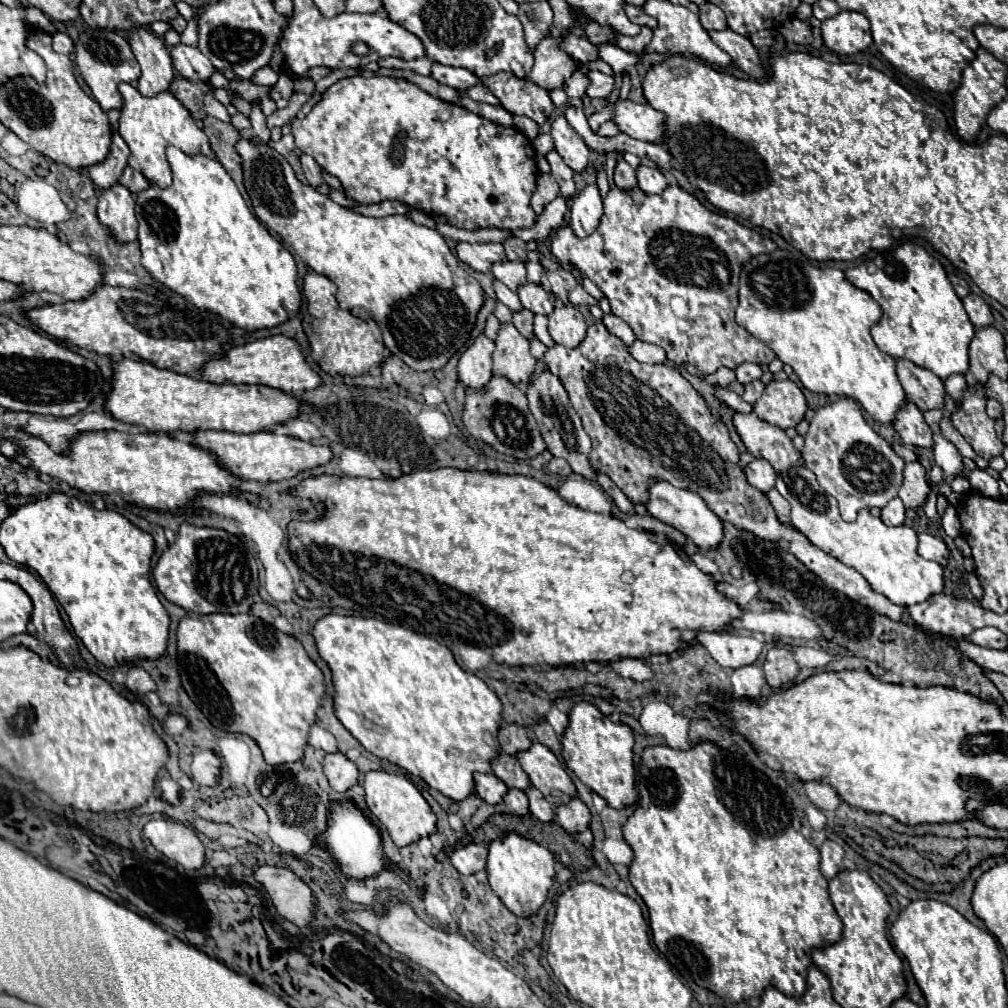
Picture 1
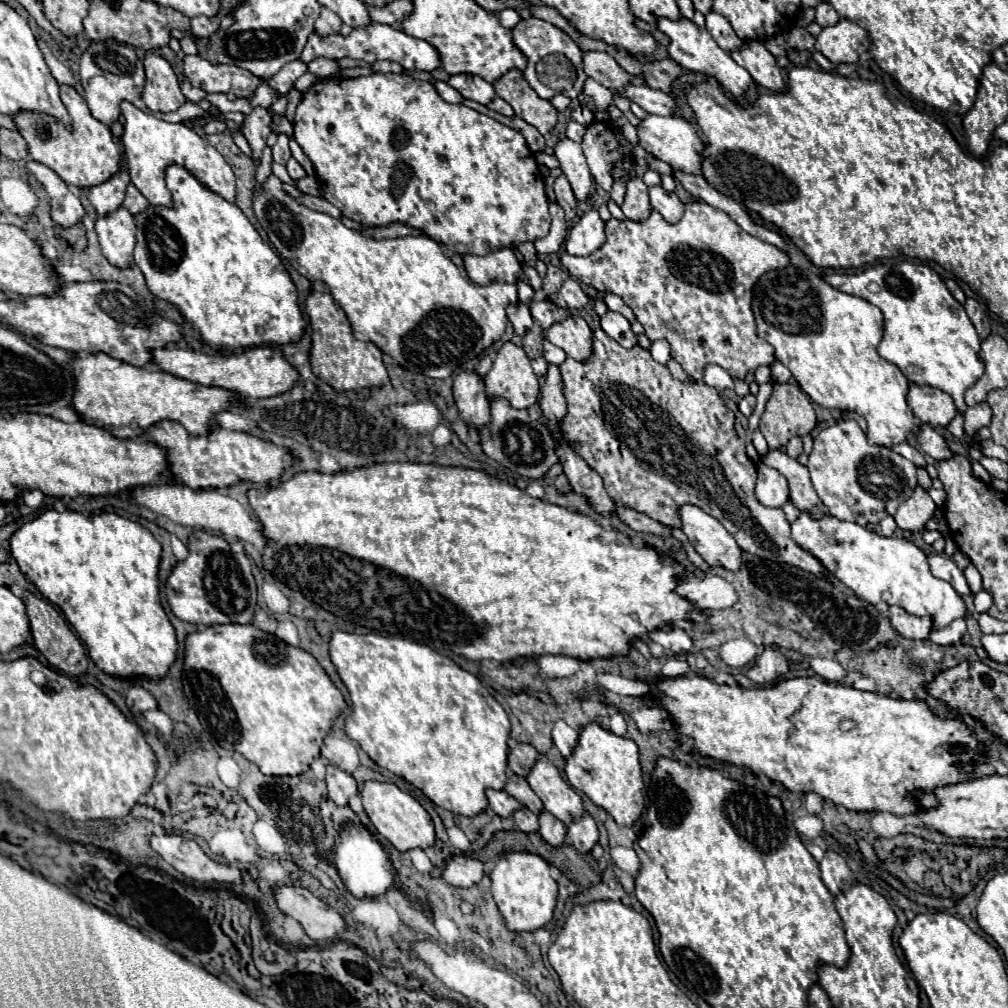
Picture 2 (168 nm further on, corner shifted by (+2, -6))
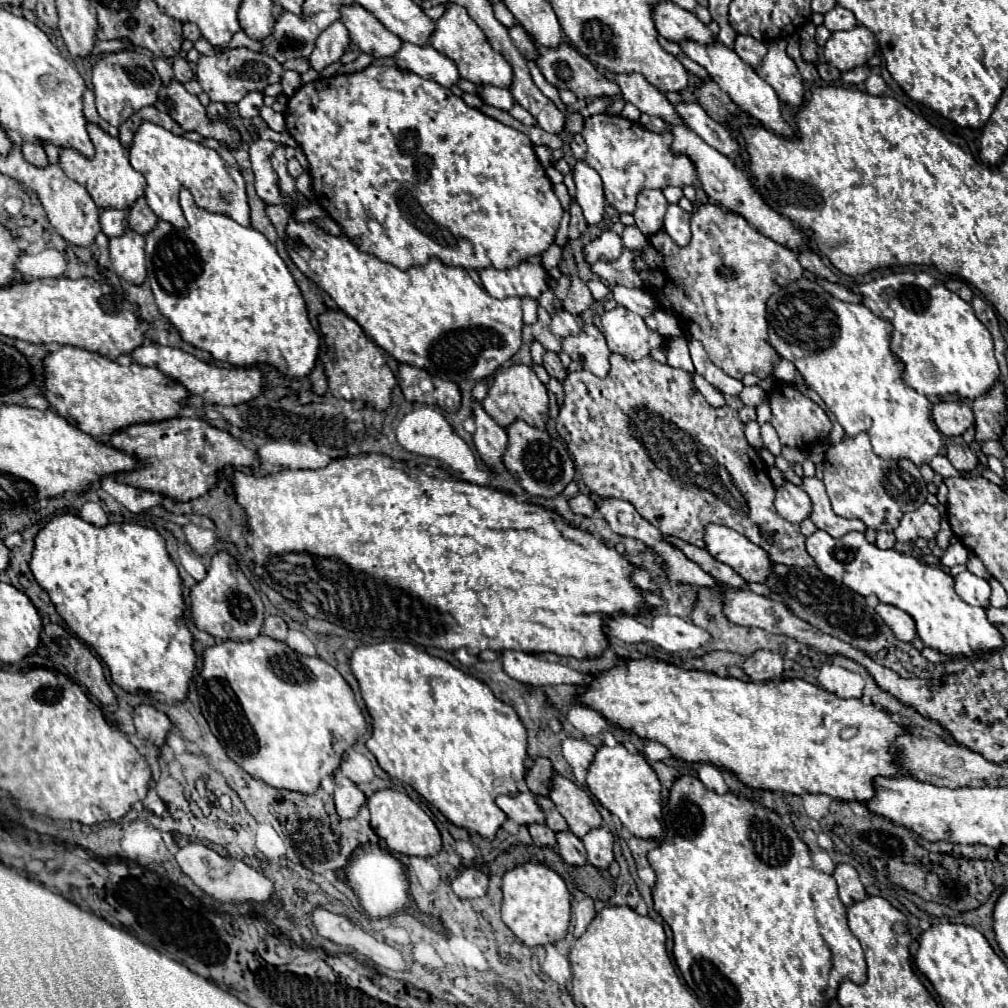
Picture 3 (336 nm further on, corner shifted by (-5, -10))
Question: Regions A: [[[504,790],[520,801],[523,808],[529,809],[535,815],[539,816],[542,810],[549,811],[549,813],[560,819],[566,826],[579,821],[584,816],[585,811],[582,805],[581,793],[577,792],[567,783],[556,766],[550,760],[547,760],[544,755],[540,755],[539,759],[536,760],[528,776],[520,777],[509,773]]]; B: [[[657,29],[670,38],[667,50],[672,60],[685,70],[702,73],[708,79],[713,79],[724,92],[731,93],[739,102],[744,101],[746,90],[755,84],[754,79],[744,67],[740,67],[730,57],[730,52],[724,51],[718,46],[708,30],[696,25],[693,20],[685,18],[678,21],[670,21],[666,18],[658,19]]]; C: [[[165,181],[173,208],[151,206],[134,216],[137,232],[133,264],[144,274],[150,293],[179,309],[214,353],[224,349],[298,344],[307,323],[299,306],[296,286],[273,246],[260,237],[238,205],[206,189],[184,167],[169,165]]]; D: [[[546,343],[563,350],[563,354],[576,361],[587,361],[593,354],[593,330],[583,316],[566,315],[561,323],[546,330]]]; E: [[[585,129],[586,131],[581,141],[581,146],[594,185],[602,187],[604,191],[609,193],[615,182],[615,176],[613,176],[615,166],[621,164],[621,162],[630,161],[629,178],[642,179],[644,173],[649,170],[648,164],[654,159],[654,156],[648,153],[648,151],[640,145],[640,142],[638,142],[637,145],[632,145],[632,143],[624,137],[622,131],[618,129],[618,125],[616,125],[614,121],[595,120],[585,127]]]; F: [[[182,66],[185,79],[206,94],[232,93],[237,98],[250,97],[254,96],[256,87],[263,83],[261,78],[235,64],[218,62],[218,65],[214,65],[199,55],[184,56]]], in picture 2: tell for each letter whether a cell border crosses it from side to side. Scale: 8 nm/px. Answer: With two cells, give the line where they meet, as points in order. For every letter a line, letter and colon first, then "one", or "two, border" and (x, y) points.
A: two, border (525, 777), (533, 792), (541, 800), (544, 809)
B: one
C: one
D: one
E: one
F: one

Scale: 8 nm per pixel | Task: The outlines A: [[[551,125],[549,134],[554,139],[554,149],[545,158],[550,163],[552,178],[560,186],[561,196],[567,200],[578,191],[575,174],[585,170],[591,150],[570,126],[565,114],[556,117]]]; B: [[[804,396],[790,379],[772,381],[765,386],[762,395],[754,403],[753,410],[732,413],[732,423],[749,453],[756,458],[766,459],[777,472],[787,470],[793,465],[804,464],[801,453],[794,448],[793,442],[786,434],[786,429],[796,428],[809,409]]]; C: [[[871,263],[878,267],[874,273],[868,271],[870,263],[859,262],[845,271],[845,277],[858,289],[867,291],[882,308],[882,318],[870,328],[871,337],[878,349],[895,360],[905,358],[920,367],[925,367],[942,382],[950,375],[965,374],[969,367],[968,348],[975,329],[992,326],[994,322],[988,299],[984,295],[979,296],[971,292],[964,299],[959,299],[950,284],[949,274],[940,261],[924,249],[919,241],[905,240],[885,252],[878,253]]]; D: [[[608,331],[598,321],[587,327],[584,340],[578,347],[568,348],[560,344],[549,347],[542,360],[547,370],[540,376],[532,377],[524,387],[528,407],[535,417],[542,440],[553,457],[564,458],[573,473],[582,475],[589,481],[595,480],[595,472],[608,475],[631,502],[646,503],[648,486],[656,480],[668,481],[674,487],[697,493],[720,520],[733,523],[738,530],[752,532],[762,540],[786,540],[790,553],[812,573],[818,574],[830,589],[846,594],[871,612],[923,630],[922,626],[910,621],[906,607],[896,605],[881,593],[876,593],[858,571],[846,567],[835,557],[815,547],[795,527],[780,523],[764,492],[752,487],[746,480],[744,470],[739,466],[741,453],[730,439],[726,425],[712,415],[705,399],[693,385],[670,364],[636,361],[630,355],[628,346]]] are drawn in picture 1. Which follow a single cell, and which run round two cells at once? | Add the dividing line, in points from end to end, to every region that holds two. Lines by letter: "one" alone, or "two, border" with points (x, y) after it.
A: two, border (555, 148), (557, 154), (576, 172)
B: two, border (753, 409), (763, 420), (776, 424), (785, 430)
C: two, border (961, 299), (963, 309), (970, 323), (975, 328)
D: two, border (547, 370), (561, 383), (591, 442), (587, 458), (595, 471)

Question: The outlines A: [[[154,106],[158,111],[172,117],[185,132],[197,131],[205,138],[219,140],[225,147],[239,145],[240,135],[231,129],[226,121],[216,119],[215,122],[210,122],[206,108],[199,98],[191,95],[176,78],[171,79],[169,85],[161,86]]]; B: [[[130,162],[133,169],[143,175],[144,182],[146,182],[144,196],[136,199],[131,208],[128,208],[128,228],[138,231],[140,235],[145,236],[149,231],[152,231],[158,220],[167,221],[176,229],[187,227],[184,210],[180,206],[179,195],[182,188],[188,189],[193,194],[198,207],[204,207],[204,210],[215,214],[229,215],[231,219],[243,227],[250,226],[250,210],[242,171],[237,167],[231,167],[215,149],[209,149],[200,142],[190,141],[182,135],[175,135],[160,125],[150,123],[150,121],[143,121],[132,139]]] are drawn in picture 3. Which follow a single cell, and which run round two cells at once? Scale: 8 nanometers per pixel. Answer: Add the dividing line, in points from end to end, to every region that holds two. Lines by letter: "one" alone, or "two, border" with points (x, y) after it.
A: one
B: two, border (144, 196), (146, 204), (158, 219)

